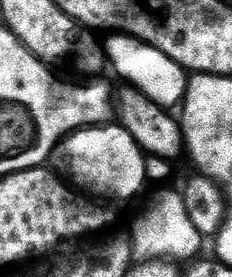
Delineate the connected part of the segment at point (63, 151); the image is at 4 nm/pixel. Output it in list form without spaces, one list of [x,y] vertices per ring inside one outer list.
[[[111,125],[92,126],[75,131],[71,137],[59,143],[53,155],[53,162],[60,166],[58,169],[76,187],[84,191],[92,190],[92,192],[87,191],[92,195],[104,194],[107,198],[131,198],[147,182],[145,172],[147,158],[130,130],[122,125],[119,125],[120,127]]]

